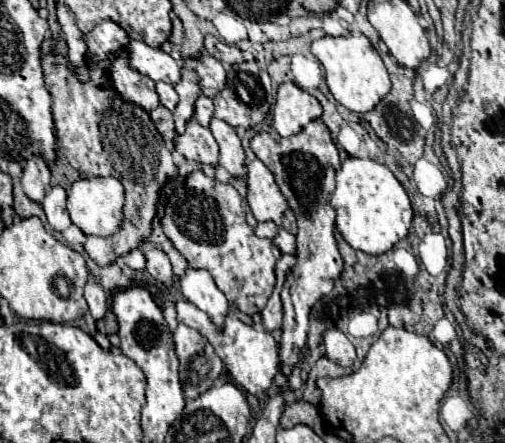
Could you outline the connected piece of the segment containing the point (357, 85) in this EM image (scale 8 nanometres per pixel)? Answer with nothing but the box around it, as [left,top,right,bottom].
[311,34,391,112]

